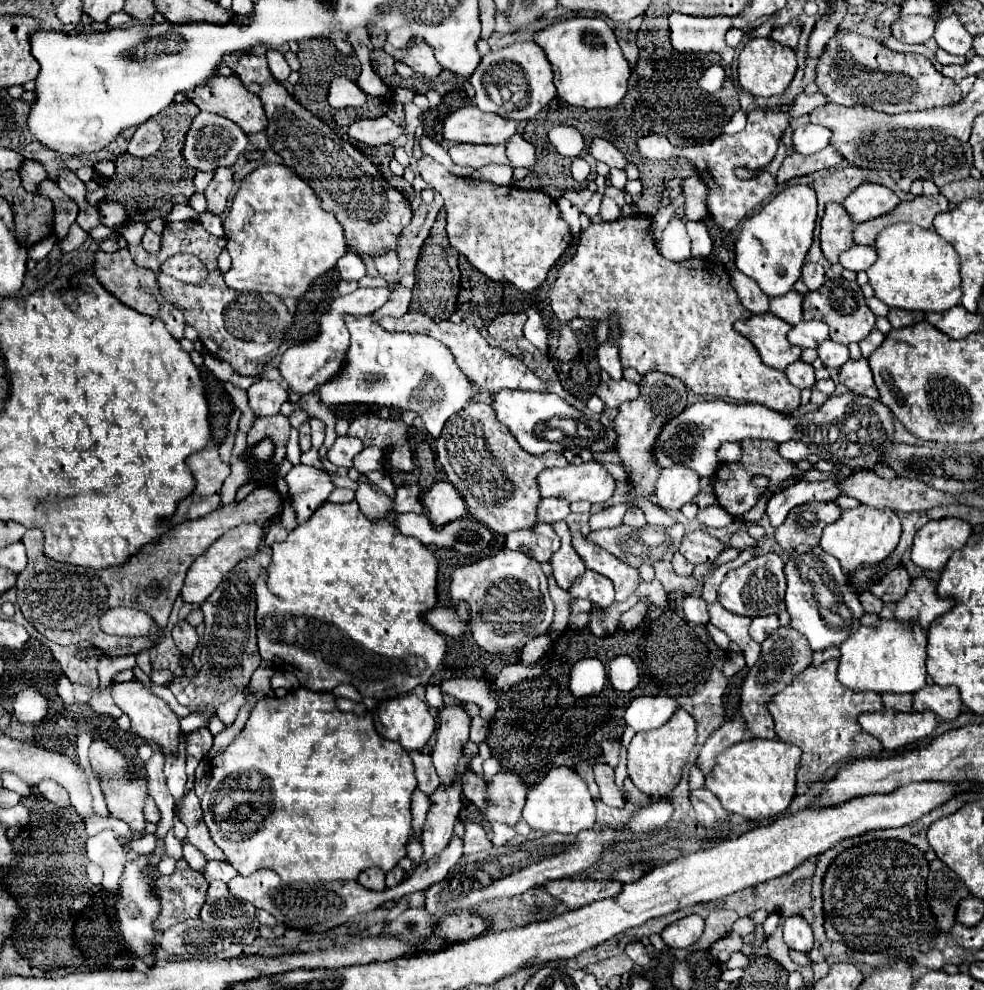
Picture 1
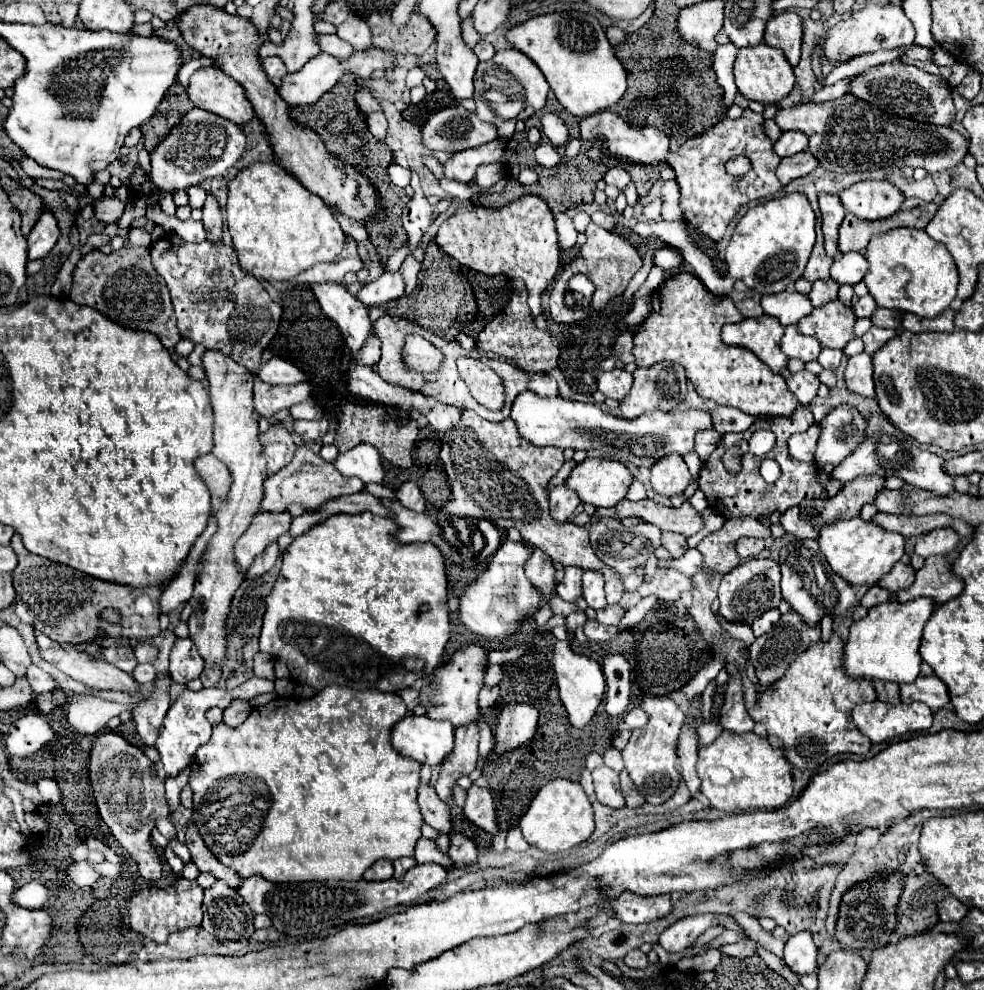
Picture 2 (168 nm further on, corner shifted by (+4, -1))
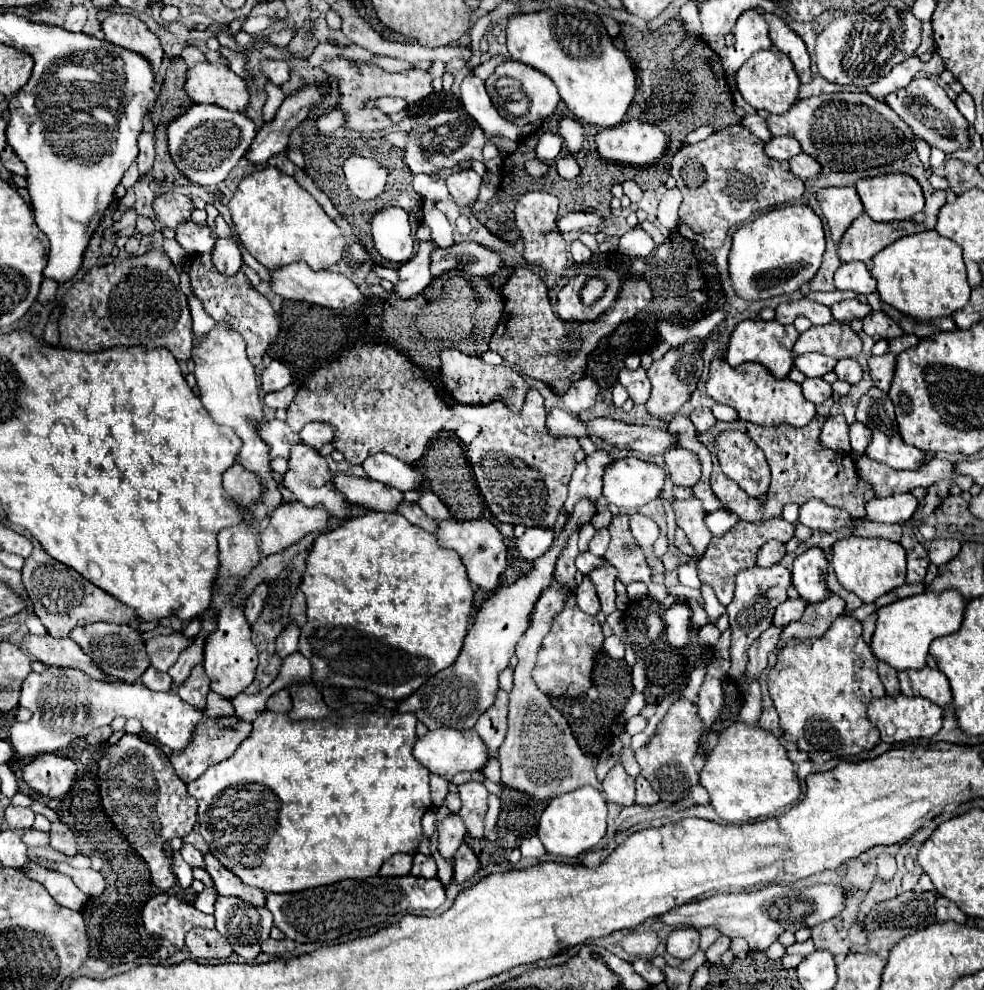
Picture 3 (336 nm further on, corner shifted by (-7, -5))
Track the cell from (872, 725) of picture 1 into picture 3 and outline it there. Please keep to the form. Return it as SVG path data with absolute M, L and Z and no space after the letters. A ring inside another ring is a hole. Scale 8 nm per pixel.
M899 694L895 698L885 696L885 698L879 698L879 700L873 700L867 708L867 716L869 716L871 724L875 724L879 728L881 740L889 742L889 744L913 742L913 740L919 740L919 738L931 738L943 726L943 710L939 706L935 706L929 700L907 698L903 694Z

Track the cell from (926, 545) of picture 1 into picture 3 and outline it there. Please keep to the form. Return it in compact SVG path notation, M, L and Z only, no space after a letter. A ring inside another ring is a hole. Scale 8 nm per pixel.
M935 538L929 546L929 558L935 566L943 566L945 562L953 560L961 550L961 542L955 538Z

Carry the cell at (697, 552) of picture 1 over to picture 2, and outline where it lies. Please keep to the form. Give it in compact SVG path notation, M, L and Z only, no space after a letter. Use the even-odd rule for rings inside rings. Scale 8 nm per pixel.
M662 532L662 546L672 554L672 558L680 558L688 550L686 536L676 532Z

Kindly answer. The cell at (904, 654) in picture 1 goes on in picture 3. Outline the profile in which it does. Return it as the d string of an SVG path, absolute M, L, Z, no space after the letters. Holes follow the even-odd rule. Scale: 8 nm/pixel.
M945 590L937 594L923 592L909 598L901 598L877 610L879 618L871 638L871 650L881 662L887 662L897 672L921 670L927 666L931 640L953 634L961 626L963 610L965 610L965 600L955 590Z

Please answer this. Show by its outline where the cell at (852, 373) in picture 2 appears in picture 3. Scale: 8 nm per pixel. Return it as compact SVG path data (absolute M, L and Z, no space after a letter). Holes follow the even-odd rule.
M883 354L883 356L871 356L869 358L869 376L873 380L873 386L887 392L893 380L893 368L895 368L895 356Z

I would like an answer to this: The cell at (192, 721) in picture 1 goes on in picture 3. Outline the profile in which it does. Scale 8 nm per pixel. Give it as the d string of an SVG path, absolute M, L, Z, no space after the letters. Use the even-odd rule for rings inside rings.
M371 704L369 712L357 712L349 718L329 716L323 720L291 720L283 712L271 712L265 710L257 716L253 722L253 732L239 744L239 748L229 756L227 760L221 760L219 764L211 766L201 778L187 784L189 794L199 802L197 822L199 832L209 844L211 854L233 874L237 874L247 886L255 886L265 892L297 892L307 890L313 886L325 886L329 882L339 882L345 878L367 878L375 876L381 868L381 864L391 858L397 852L403 854L417 854L419 844L425 840L421 818L431 808L429 800L429 770L421 766L413 754L413 742L417 738L415 734L415 722L417 718L413 714L401 714L389 708L383 708L381 704Z

